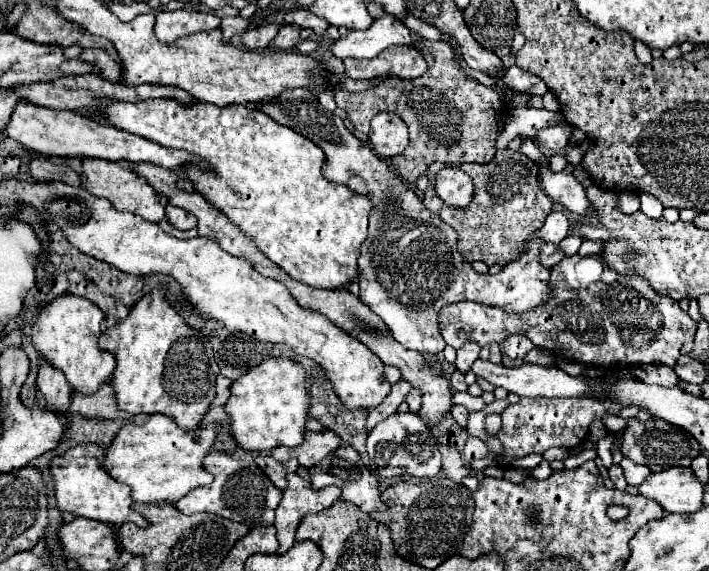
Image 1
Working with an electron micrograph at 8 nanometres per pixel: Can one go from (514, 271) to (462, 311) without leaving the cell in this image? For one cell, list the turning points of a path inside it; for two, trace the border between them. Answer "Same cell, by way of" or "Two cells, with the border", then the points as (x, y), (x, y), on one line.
Two cells, with the border (446, 344), (440, 331), (438, 315), (441, 308), (449, 304), (471, 301), (503, 308), (503, 310), (509, 311), (511, 314), (520, 314), (528, 311)

